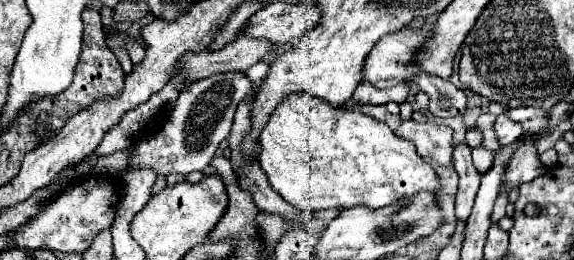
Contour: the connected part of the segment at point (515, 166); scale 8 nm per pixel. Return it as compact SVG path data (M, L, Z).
M524 141L524 145L520 145L520 149L516 153L512 153L512 161L506 171L506 179L508 179L510 189L520 185L520 181L536 179L540 173L544 173L544 169L546 167L540 161L540 155L536 151L536 143Z

